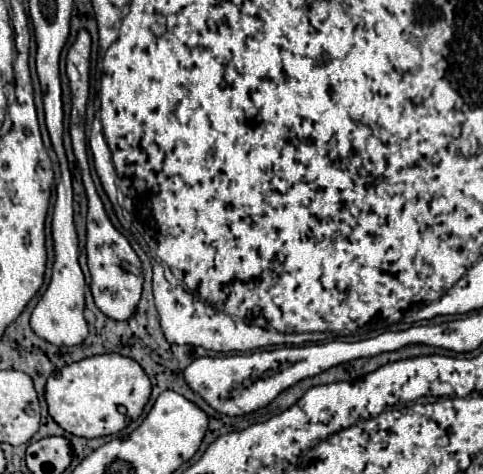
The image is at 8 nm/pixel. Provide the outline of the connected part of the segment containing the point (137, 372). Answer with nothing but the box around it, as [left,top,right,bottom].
[45,353,151,439]

